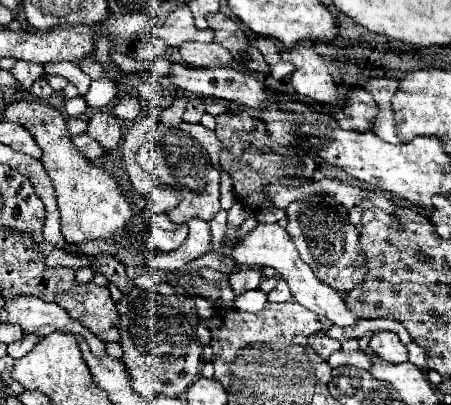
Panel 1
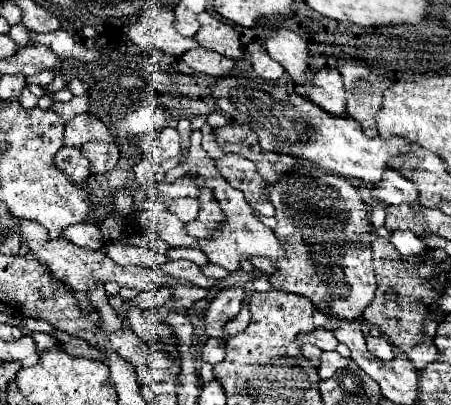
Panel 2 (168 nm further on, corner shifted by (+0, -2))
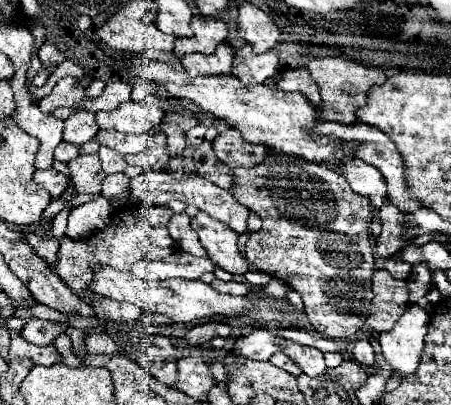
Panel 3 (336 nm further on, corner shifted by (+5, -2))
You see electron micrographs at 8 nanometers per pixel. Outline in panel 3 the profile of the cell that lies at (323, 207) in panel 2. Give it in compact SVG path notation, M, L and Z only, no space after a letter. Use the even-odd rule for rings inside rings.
M269 157L259 167L249 171L233 169L233 175L237 177L233 197L263 219L263 227L249 235L245 257L255 269L285 281L301 295L307 317L319 333L323 333L327 339L347 339L365 325L373 299L371 269L375 267L375 253L371 233L371 203L367 197L351 191L347 179L335 171L329 171L327 165L301 161L297 167L287 167L291 159L287 157L283 161L285 165L279 161L275 163L275 157Z

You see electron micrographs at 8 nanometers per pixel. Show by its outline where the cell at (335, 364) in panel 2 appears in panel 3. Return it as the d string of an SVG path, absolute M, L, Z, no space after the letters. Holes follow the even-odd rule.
M277 339L277 343L283 345L283 353L287 353L295 363L299 363L299 367L303 369L305 375L319 377L325 373L327 365L325 365L323 353L319 349L299 345L299 343L289 341L289 339Z

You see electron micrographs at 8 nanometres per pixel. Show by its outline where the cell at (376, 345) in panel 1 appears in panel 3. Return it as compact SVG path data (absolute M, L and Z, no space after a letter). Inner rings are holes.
M359 339L359 341L355 343L353 357L355 357L361 365L371 367L371 365L375 363L375 349L373 349L373 345L371 345L367 339Z

